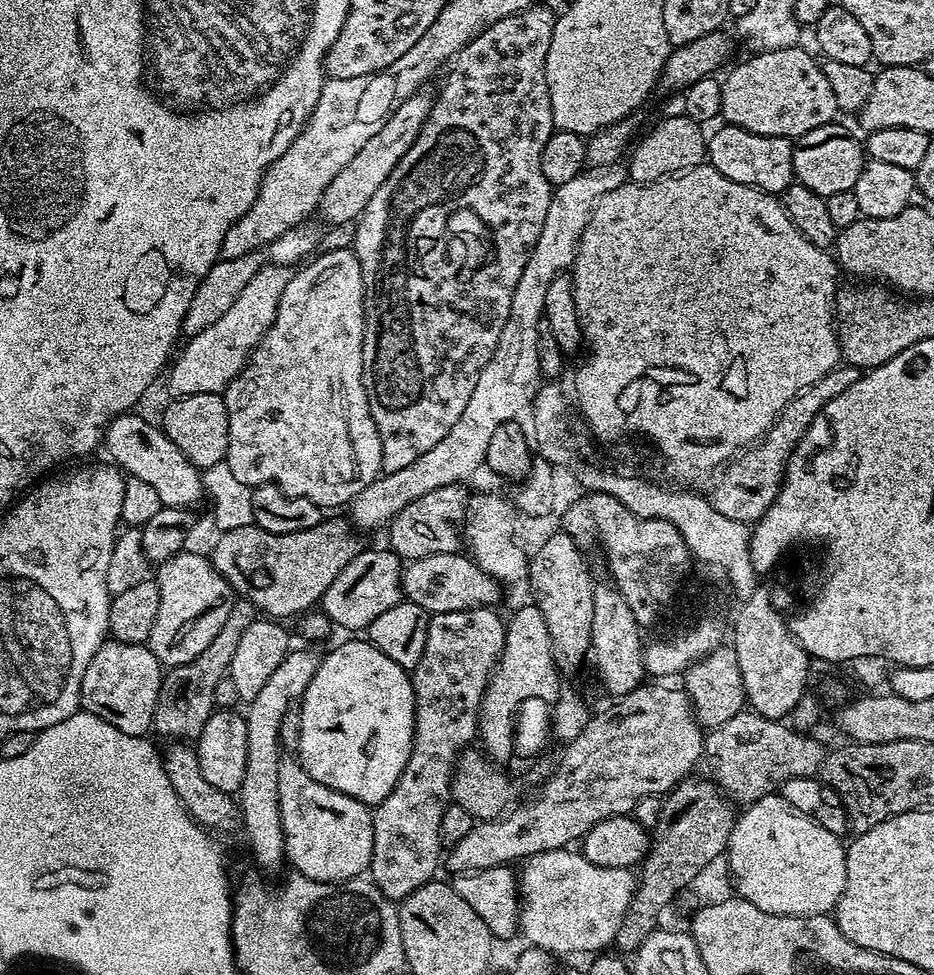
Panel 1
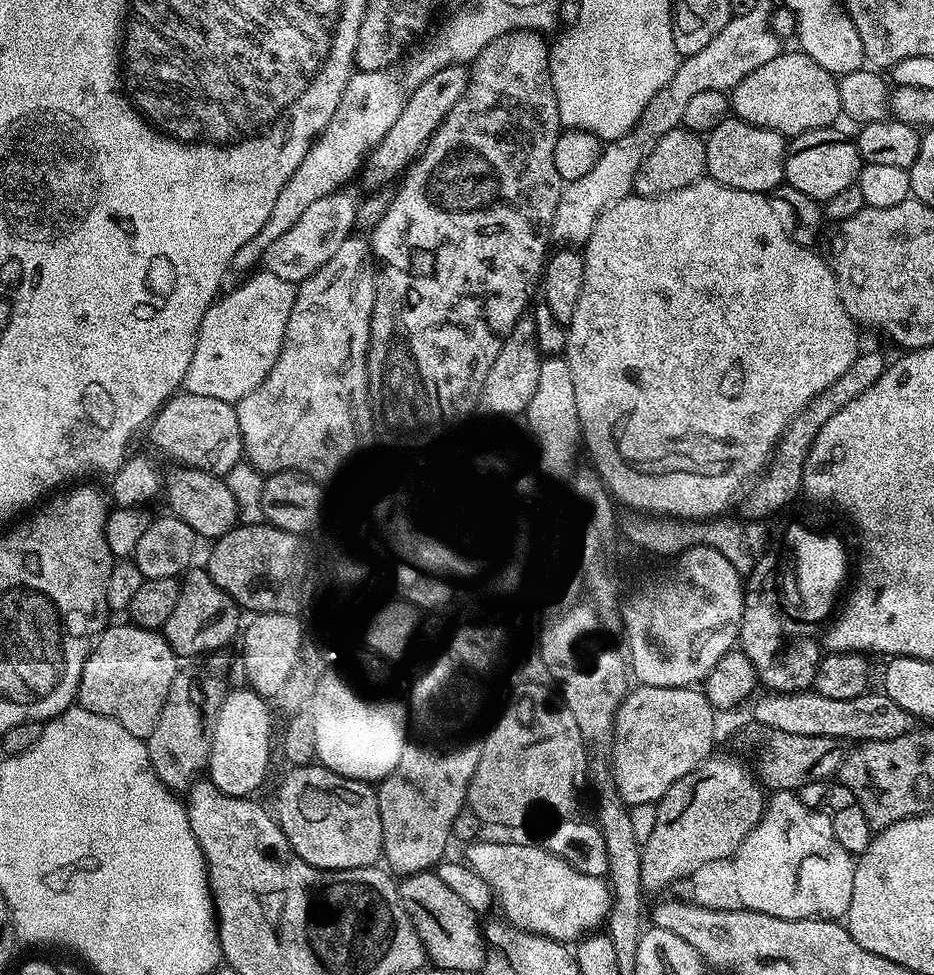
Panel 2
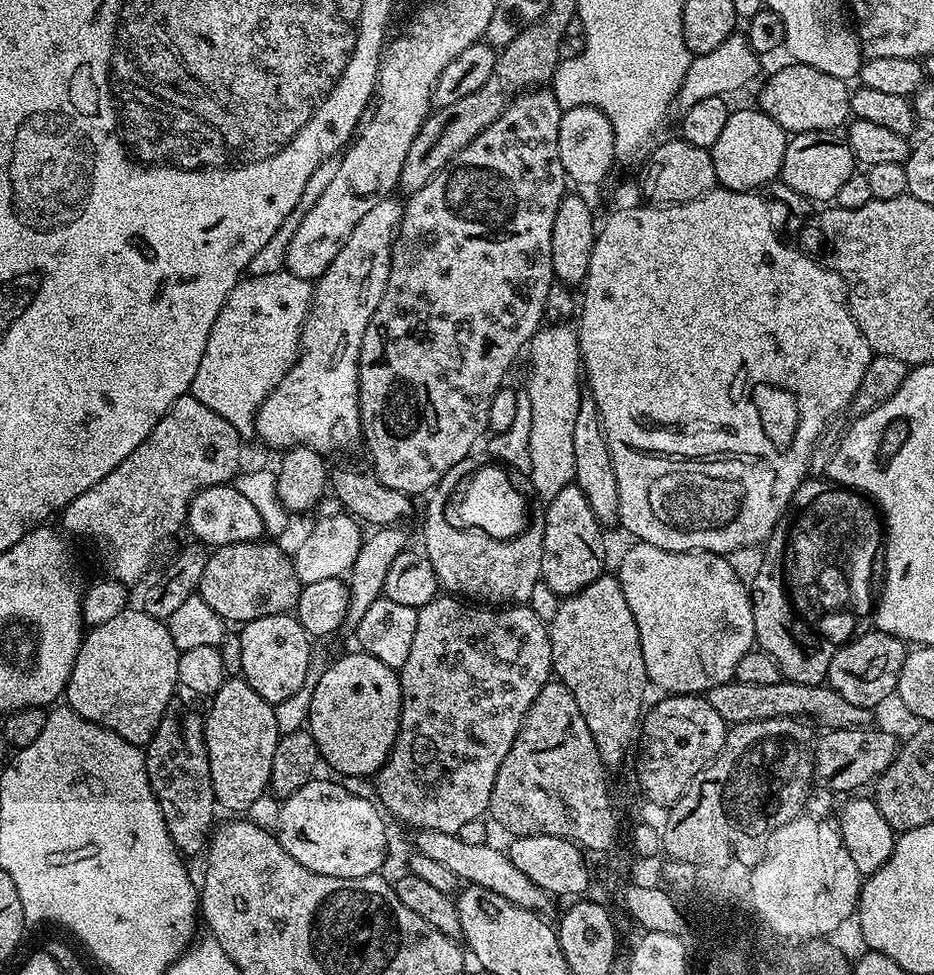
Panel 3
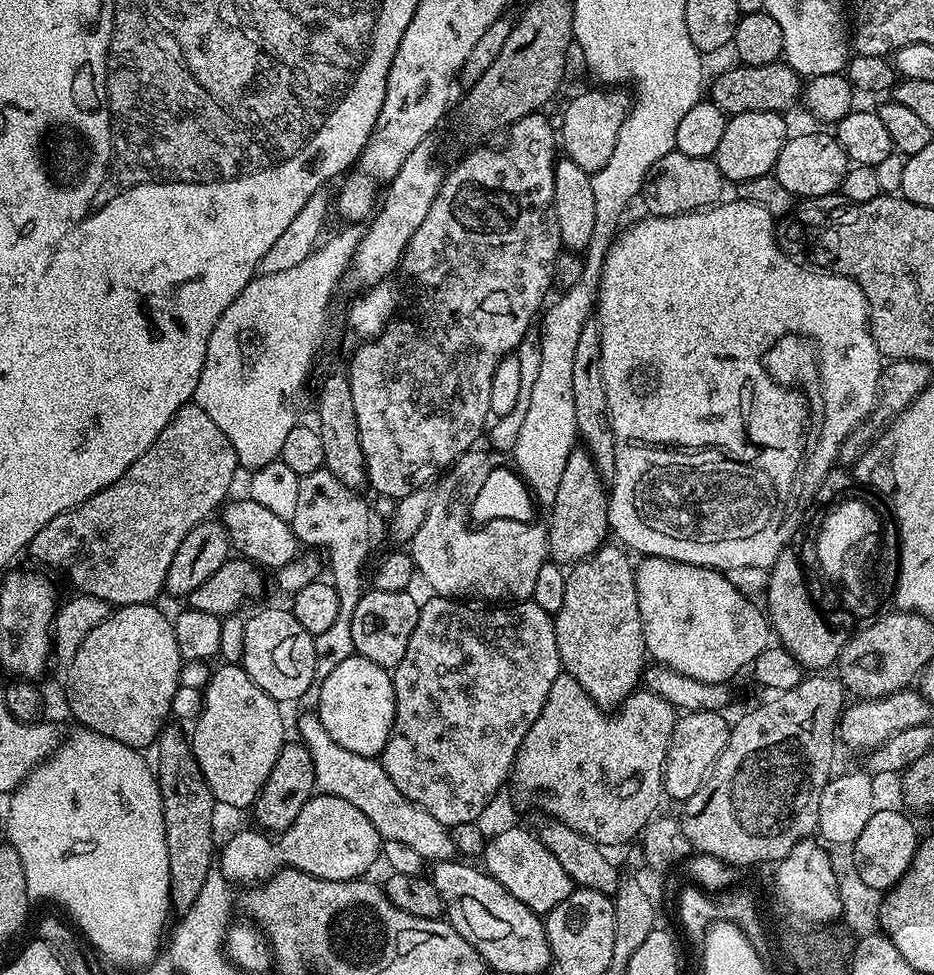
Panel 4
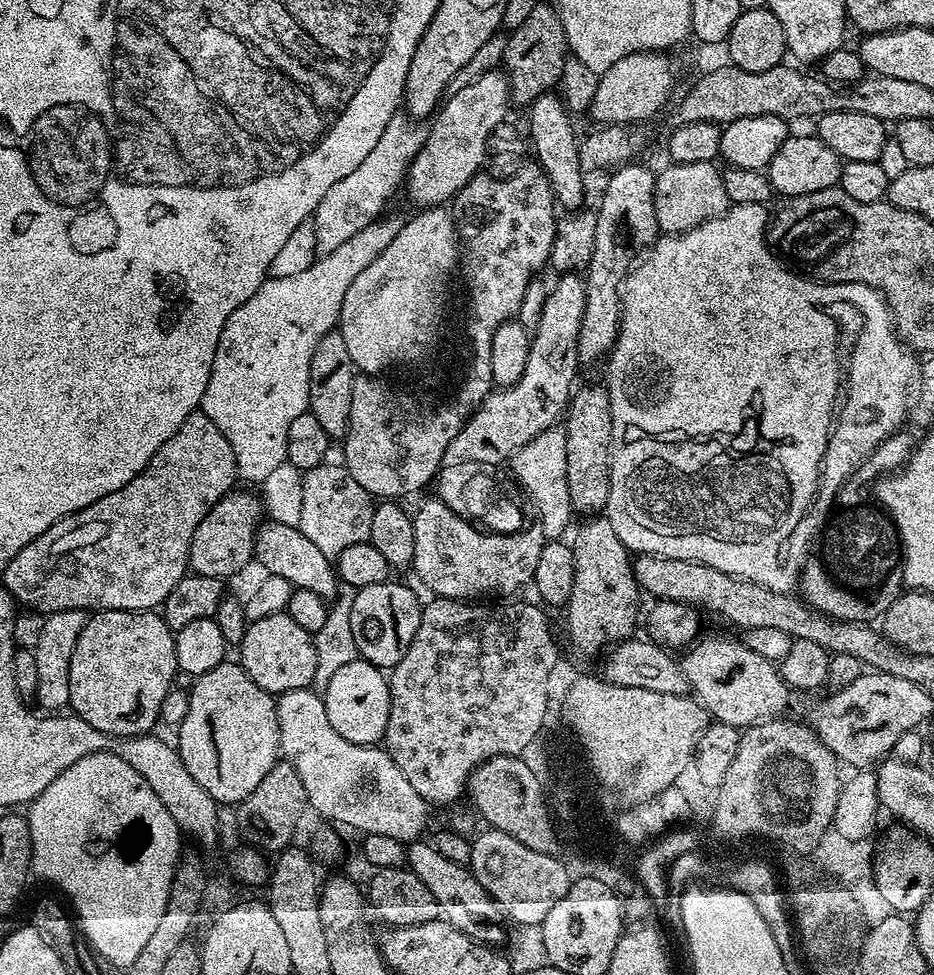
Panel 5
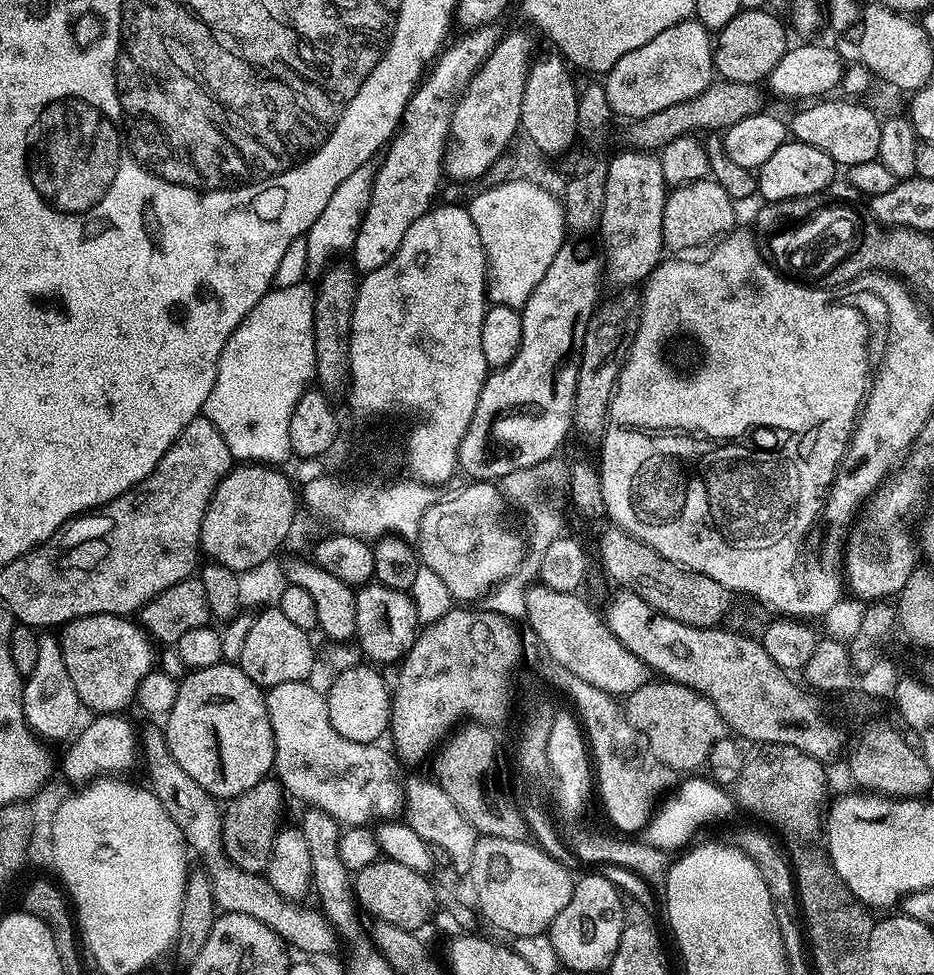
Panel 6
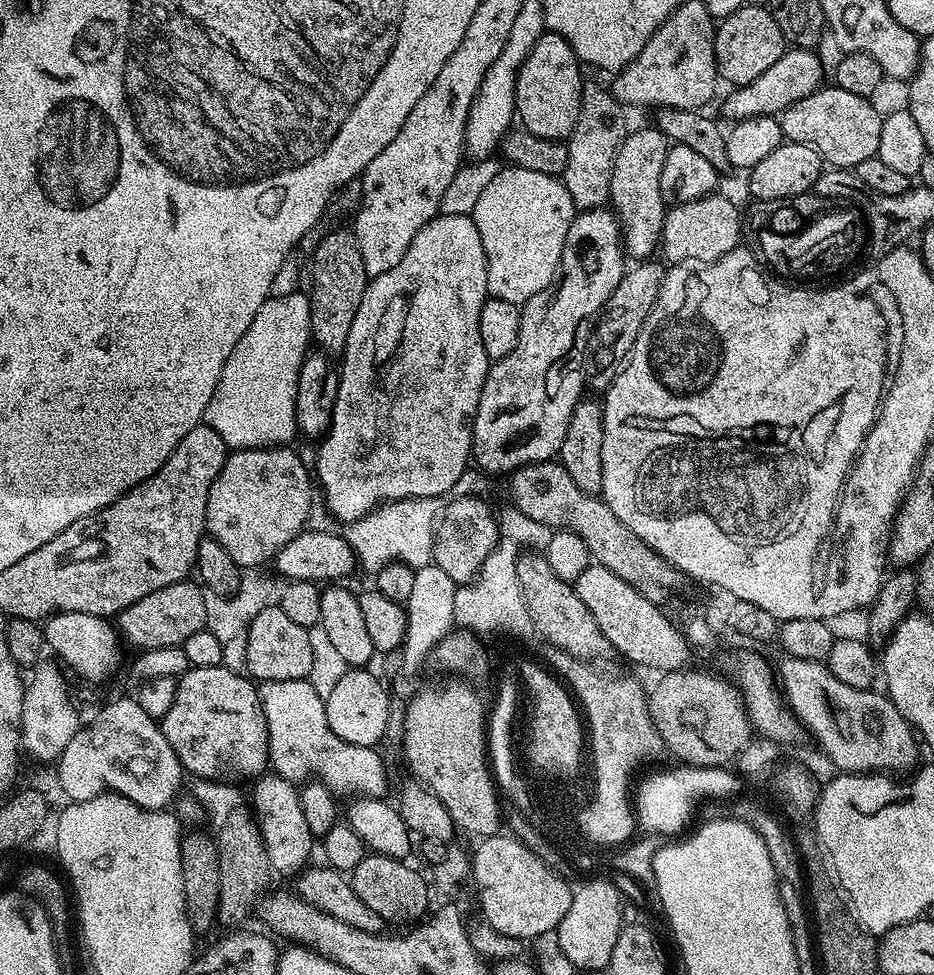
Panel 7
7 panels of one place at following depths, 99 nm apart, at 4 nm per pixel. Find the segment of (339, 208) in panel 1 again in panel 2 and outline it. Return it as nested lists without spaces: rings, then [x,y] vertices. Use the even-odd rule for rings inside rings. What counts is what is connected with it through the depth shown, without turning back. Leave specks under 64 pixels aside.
[[[451,64],[411,89],[397,121],[387,130],[382,142],[378,142],[378,146],[369,152],[368,159],[363,165],[362,177],[364,176],[365,182],[369,184],[369,189],[375,190],[391,183],[390,180],[394,176],[399,177],[422,153],[438,126],[468,89],[469,74],[470,70],[467,65]]]

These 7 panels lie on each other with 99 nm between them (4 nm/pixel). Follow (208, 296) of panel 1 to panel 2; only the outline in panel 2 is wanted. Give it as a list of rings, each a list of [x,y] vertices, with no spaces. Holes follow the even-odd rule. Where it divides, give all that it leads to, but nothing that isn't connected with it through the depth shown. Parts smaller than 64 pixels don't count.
[[[337,190],[326,194],[326,198],[318,198],[318,202],[310,205],[310,210],[282,234],[266,250],[262,261],[262,268],[265,272],[278,274],[278,278],[286,278],[286,282],[299,285],[305,280],[309,280],[334,254],[338,254],[338,249],[342,242],[346,242],[348,237],[353,235],[356,228],[356,213],[358,200],[352,197],[347,190]]]

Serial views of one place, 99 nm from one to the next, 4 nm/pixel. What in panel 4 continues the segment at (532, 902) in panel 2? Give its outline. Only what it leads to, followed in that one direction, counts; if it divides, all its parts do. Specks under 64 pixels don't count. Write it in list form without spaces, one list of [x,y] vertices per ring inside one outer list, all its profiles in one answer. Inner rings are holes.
[[[304,714],[297,722],[296,728],[300,731],[299,739],[308,748],[310,756],[314,762],[314,778],[316,788],[323,795],[342,798],[345,802],[350,802],[350,806],[358,806],[370,822],[374,822],[374,830],[384,840],[402,842],[405,846],[410,846],[426,862],[439,862],[441,860],[451,860],[457,855],[454,842],[451,840],[449,829],[444,827],[434,814],[426,814],[426,810],[419,808],[394,782],[390,782],[390,774],[380,765],[379,759],[354,754],[326,734],[326,726],[322,726],[319,715]]]

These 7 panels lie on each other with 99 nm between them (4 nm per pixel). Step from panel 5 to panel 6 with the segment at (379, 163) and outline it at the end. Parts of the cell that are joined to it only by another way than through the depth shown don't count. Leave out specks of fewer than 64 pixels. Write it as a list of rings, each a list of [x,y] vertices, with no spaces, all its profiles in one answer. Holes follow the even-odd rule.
[[[373,163],[363,164],[354,170],[334,190],[332,197],[326,202],[325,209],[318,214],[317,221],[305,233],[307,242],[307,277],[312,280],[320,279],[329,267],[328,262],[338,253],[349,251],[357,238],[357,230],[364,220],[365,212],[369,208],[370,194],[373,192],[373,178],[376,177],[377,167]]]

